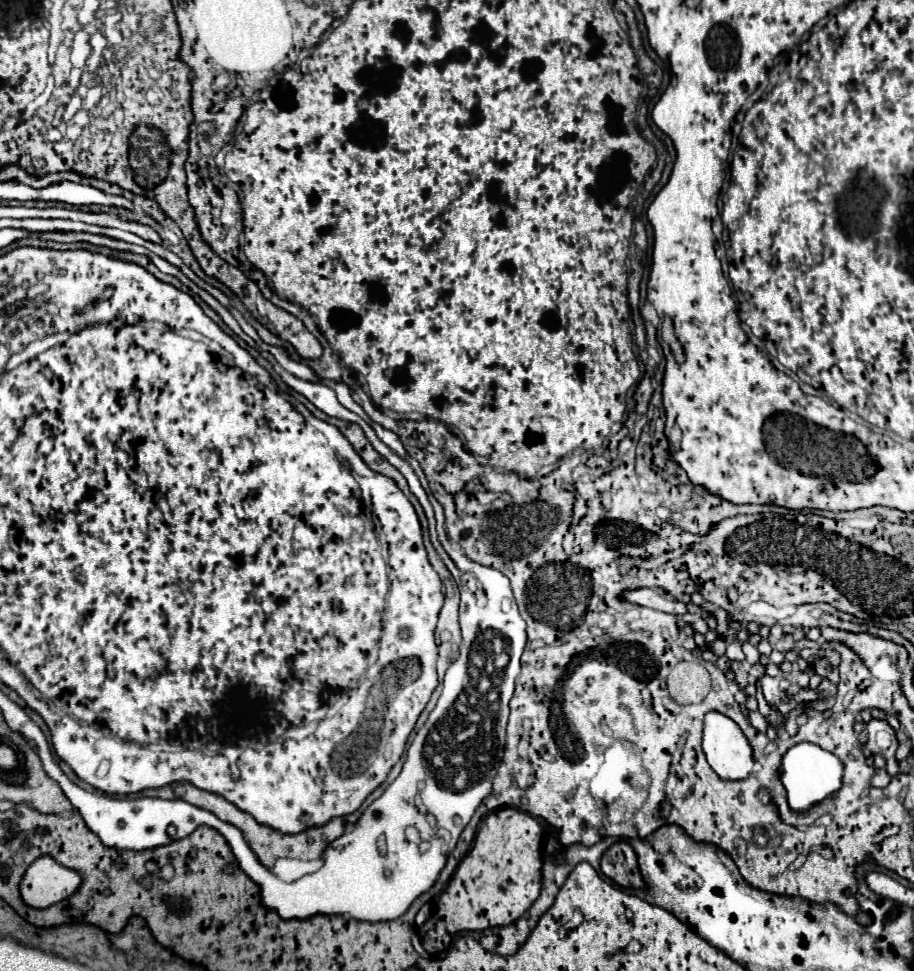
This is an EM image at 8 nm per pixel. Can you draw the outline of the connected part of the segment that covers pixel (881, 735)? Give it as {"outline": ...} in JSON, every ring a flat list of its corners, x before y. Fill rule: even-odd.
{"outline":[[870,719,866,725,866,749,872,755,884,755,884,757,894,757,898,749,898,739,896,731,888,725,886,719]]}

